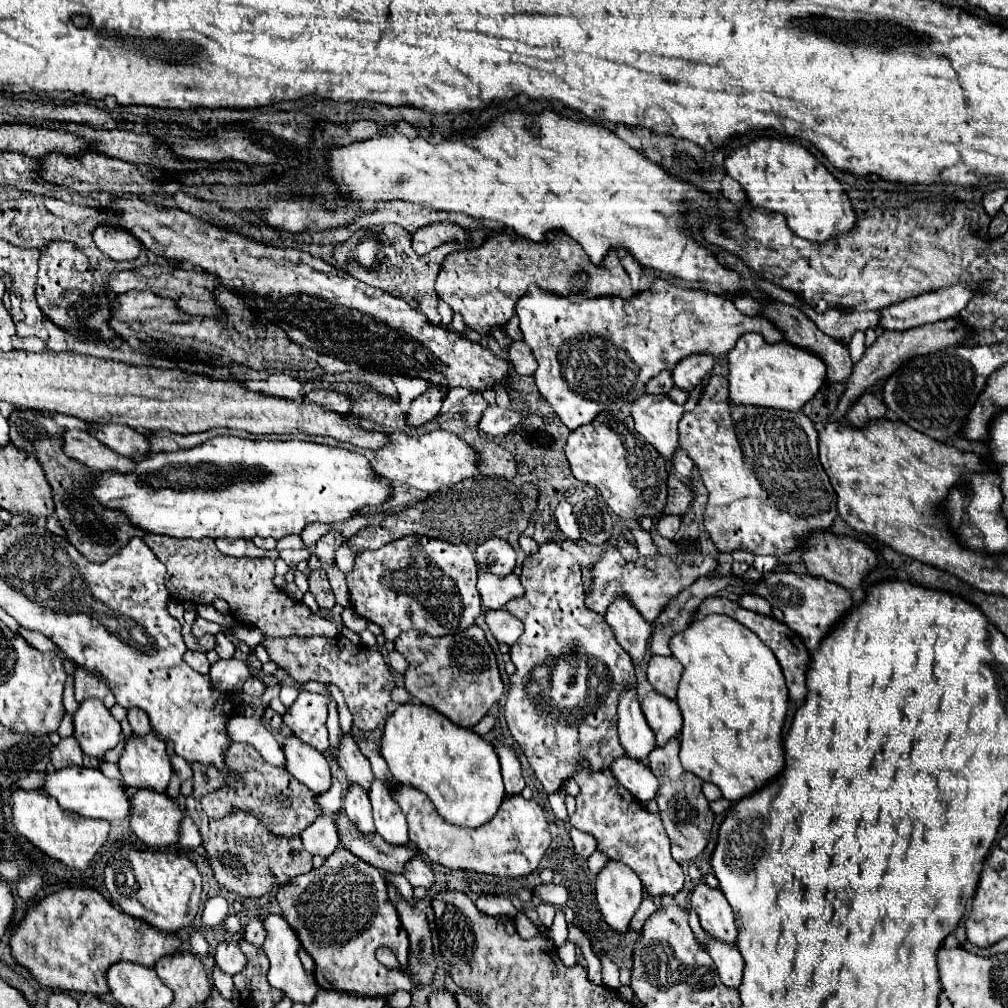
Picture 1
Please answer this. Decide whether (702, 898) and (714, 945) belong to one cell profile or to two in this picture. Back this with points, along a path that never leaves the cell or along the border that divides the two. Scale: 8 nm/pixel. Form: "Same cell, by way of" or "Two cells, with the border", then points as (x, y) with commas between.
Two cells, with the border (691, 910), (698, 914), (700, 925), (709, 936), (719, 939), (724, 943), (737, 946)

